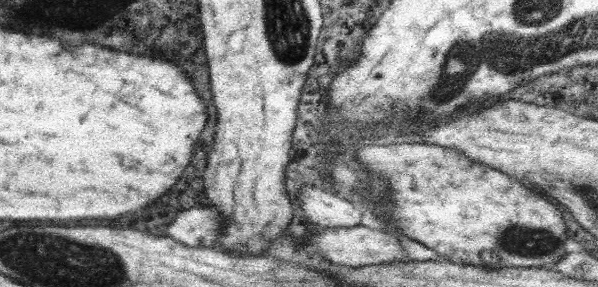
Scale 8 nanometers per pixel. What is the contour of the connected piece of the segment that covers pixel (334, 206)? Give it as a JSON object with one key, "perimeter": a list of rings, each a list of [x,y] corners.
{"perimeter":[[[302,187],[297,200],[313,228],[354,227],[362,221],[362,213],[352,203],[318,187]]]}

